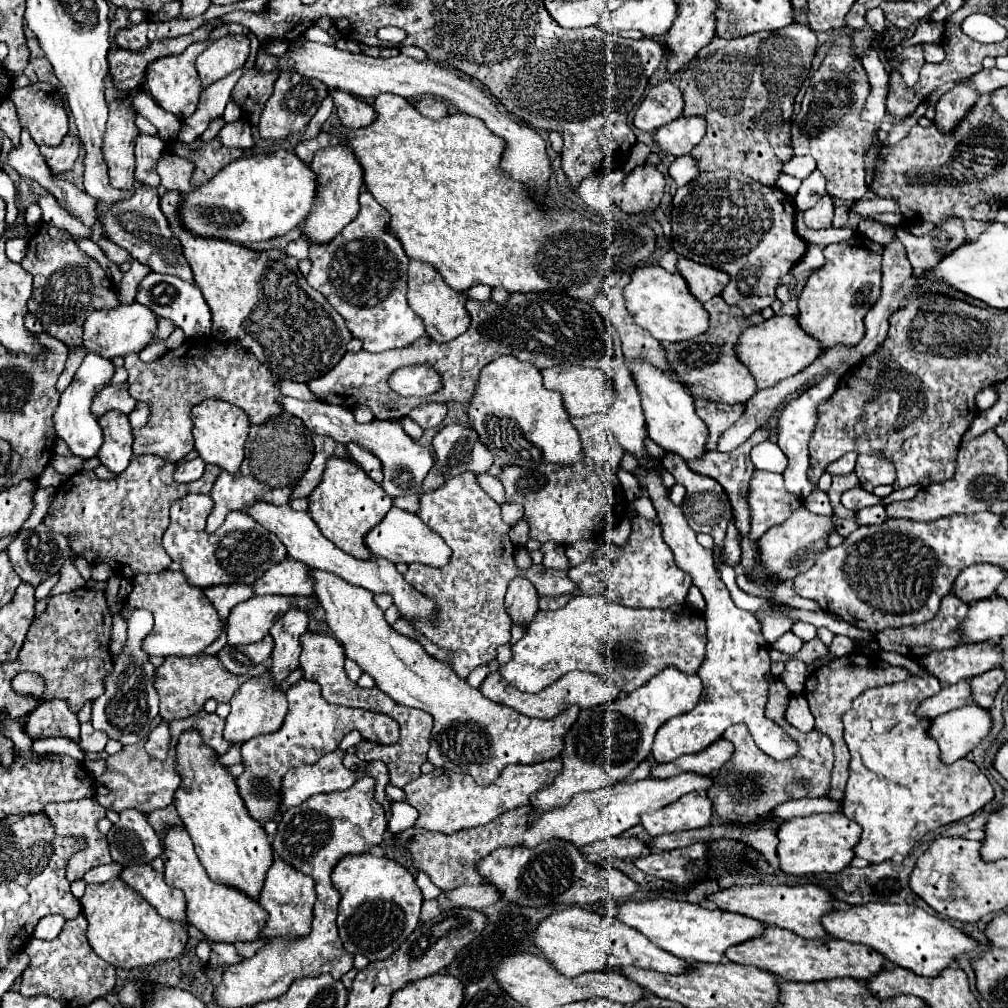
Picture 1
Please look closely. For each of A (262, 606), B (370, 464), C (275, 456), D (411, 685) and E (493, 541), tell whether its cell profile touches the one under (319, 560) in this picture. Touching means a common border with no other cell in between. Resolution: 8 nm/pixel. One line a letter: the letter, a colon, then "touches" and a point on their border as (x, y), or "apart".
A: apart
B: apart
C: touches (265, 501)
D: touches (343, 578)
E: touches (422, 594)

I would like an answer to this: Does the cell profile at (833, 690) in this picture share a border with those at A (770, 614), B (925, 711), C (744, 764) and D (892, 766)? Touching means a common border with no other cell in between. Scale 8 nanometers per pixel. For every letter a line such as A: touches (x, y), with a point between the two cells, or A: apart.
A: apart
B: apart
C: touches (833, 756)
D: touches (843, 727)

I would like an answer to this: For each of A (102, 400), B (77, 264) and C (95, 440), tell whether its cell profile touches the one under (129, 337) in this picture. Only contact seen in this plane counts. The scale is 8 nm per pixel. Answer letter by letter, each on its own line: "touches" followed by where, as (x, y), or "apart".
A: apart
B: touches (88, 315)
C: touches (99, 355)

